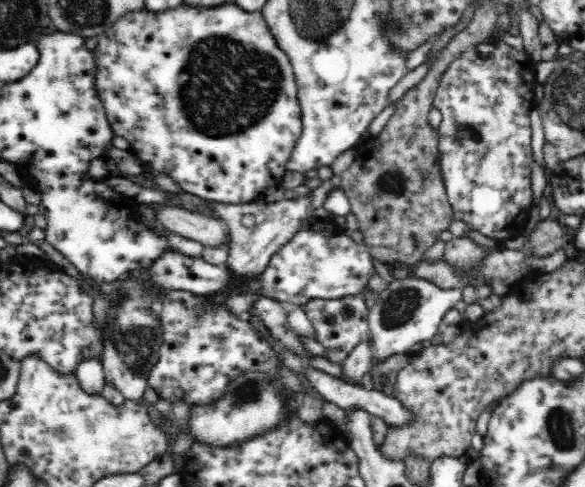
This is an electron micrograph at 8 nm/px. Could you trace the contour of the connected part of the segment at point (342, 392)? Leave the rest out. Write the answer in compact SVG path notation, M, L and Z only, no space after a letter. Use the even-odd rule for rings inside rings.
M306 366L303 370L308 383L328 402L334 402L340 408L359 408L369 412L374 417L380 417L388 425L403 425L411 423L415 414L410 412L399 400L388 397L372 388L360 385L350 385L330 374Z

